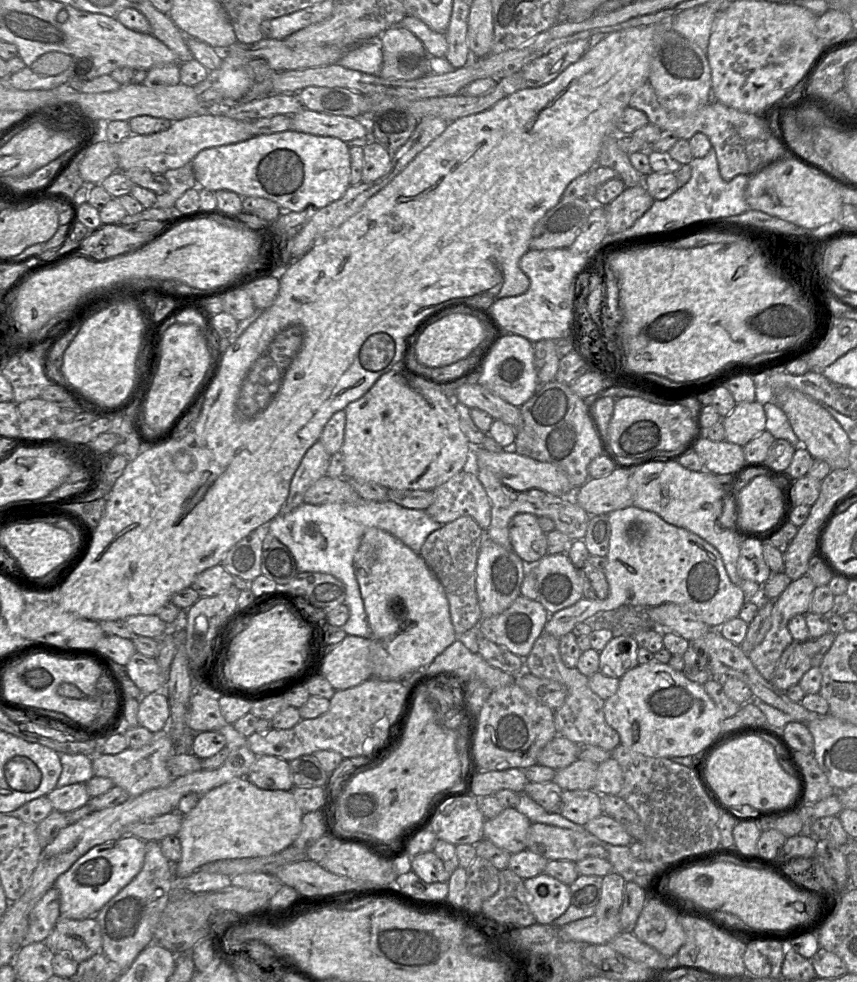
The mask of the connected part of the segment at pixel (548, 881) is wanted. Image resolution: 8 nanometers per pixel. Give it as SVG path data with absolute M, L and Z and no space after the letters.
M544 873L524 880L527 903L536 923L551 925L571 905L569 886Z

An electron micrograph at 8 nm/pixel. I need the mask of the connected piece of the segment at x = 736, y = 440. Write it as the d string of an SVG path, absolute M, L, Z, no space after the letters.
M761 401L737 403L723 419L726 441L744 447L765 431L766 413Z

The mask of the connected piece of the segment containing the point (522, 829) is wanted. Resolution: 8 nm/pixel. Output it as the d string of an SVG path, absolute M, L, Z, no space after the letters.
M505 808L495 818L485 819L484 838L510 854L516 854L527 848L527 832L531 824L516 808Z

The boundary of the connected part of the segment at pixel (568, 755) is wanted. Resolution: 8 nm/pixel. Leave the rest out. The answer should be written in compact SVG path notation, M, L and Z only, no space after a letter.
M556 735L539 752L539 765L559 770L571 765L578 759L578 744Z

